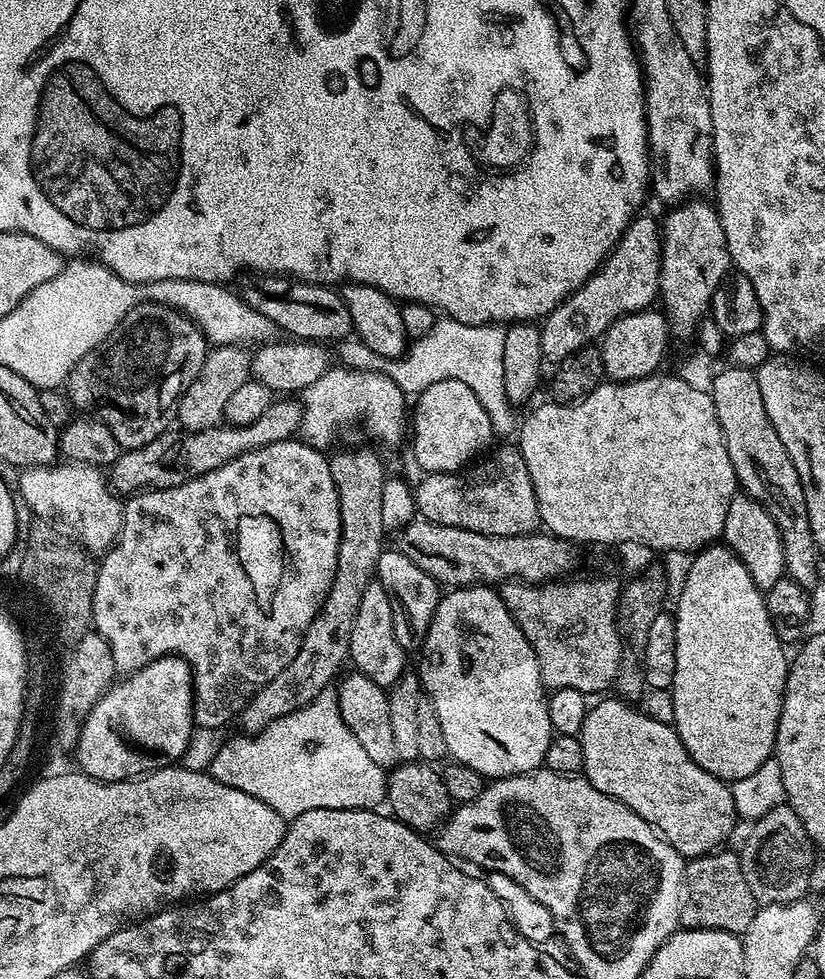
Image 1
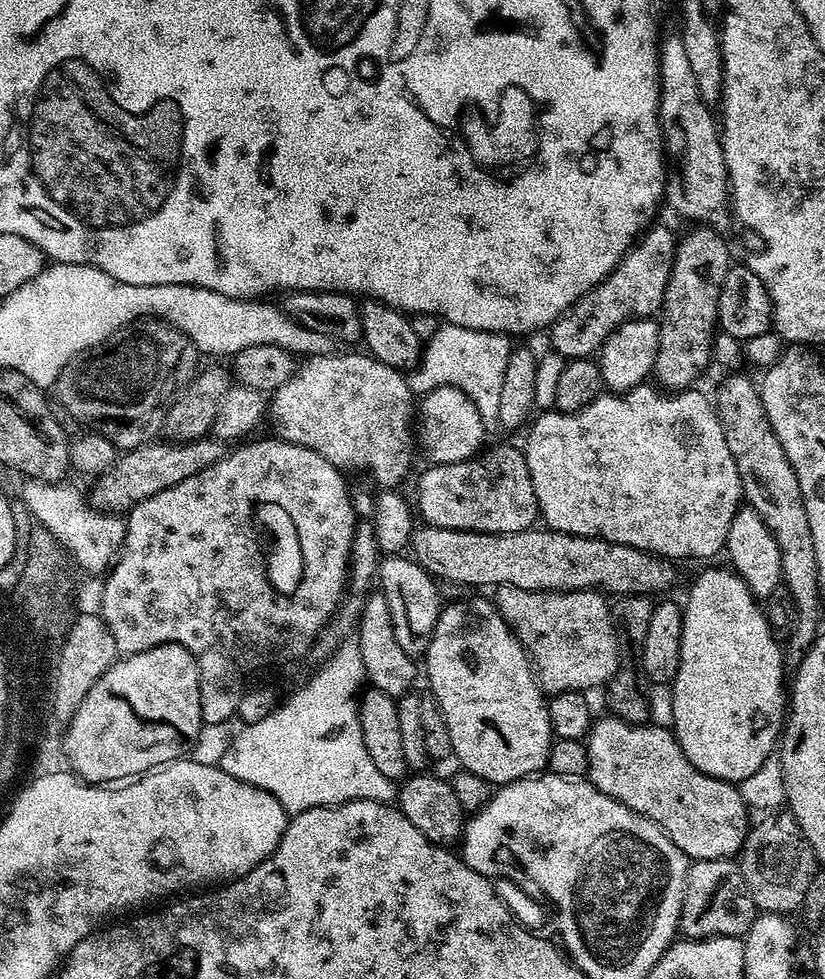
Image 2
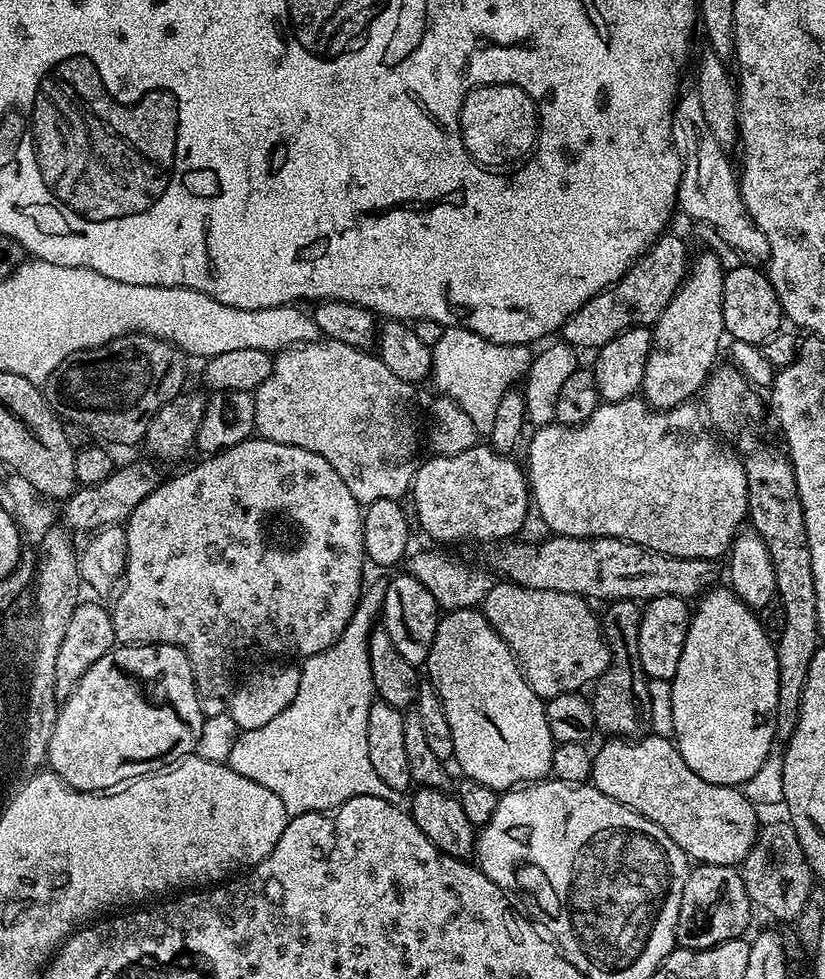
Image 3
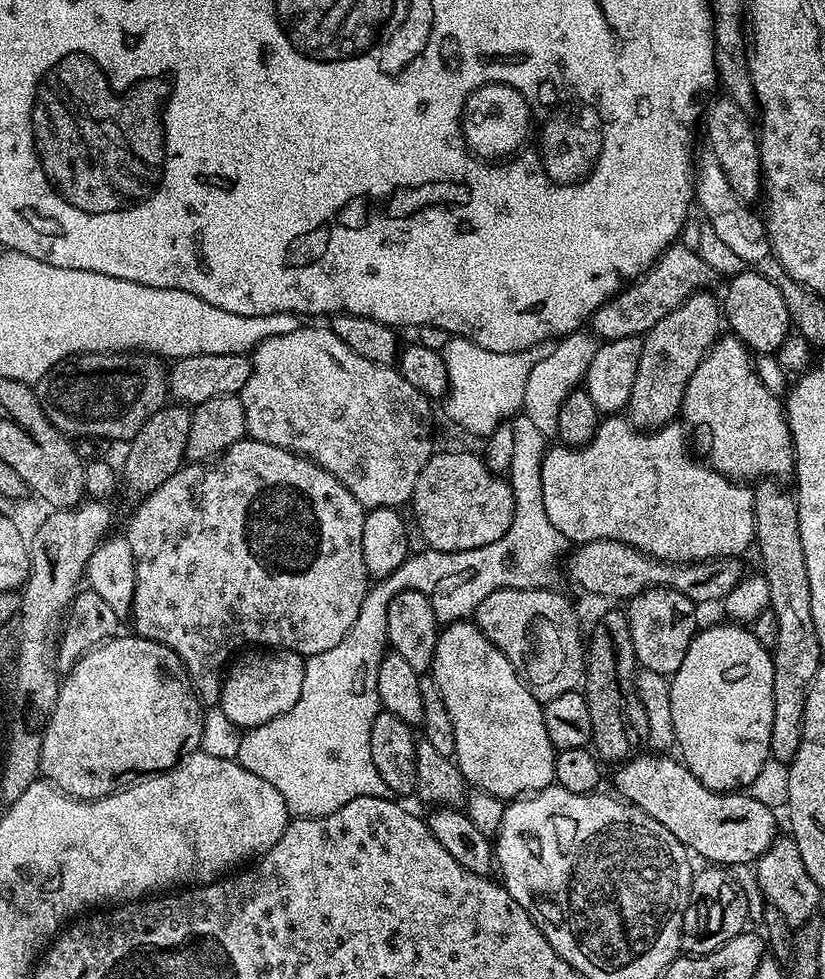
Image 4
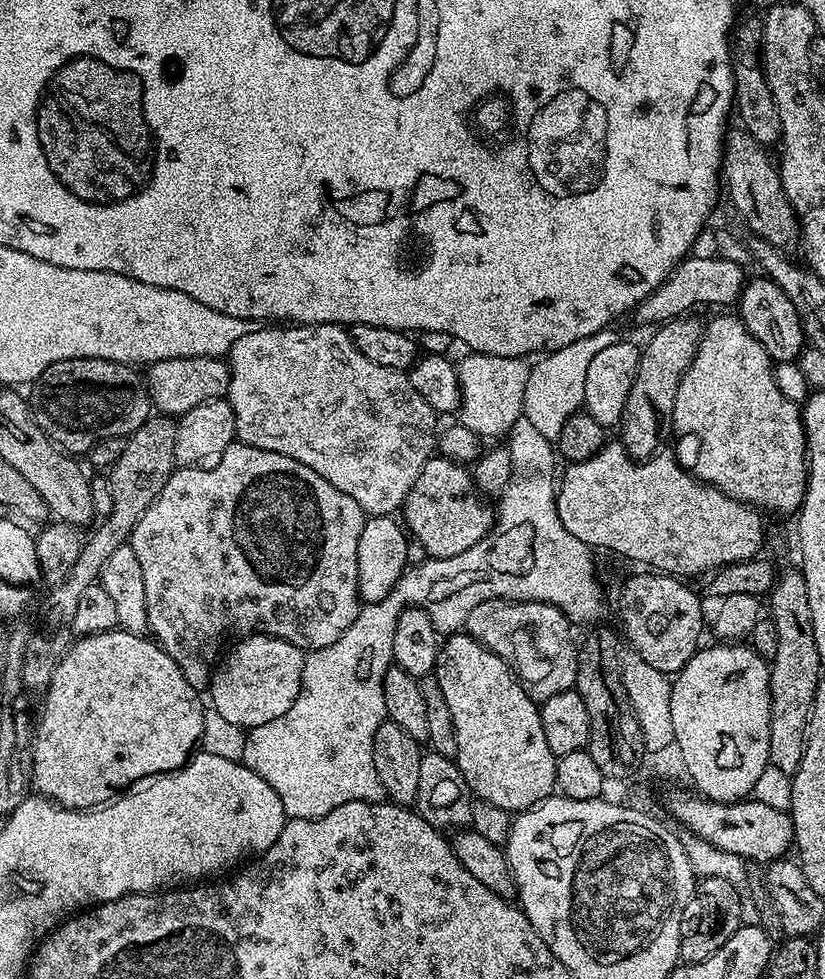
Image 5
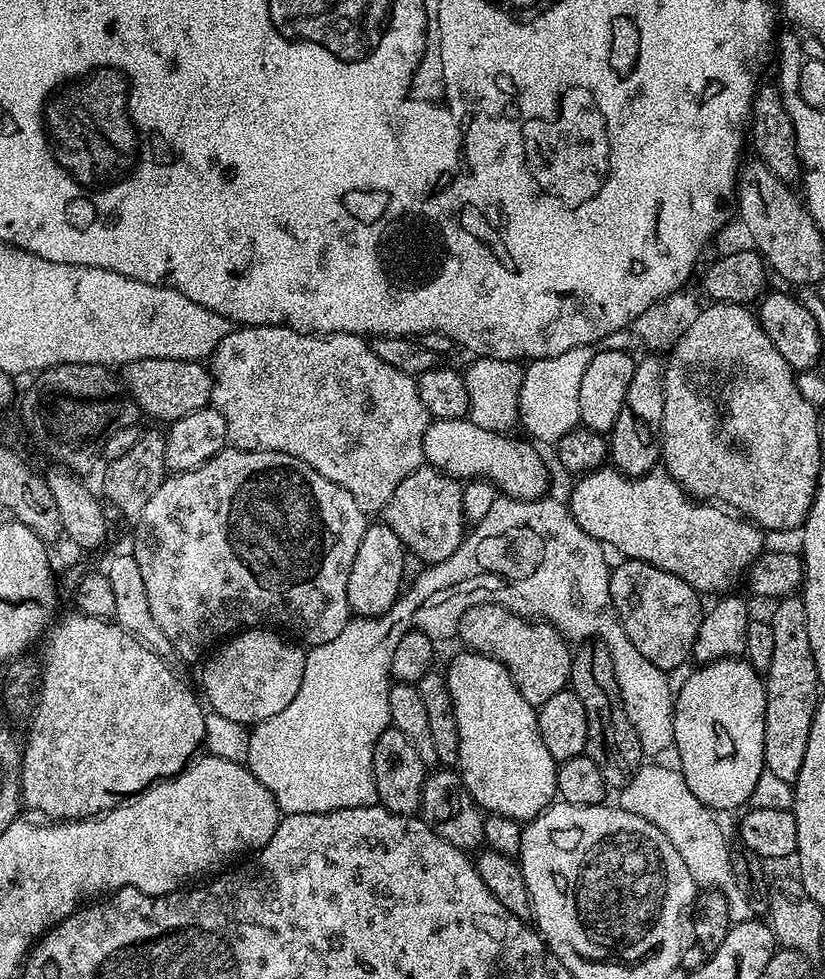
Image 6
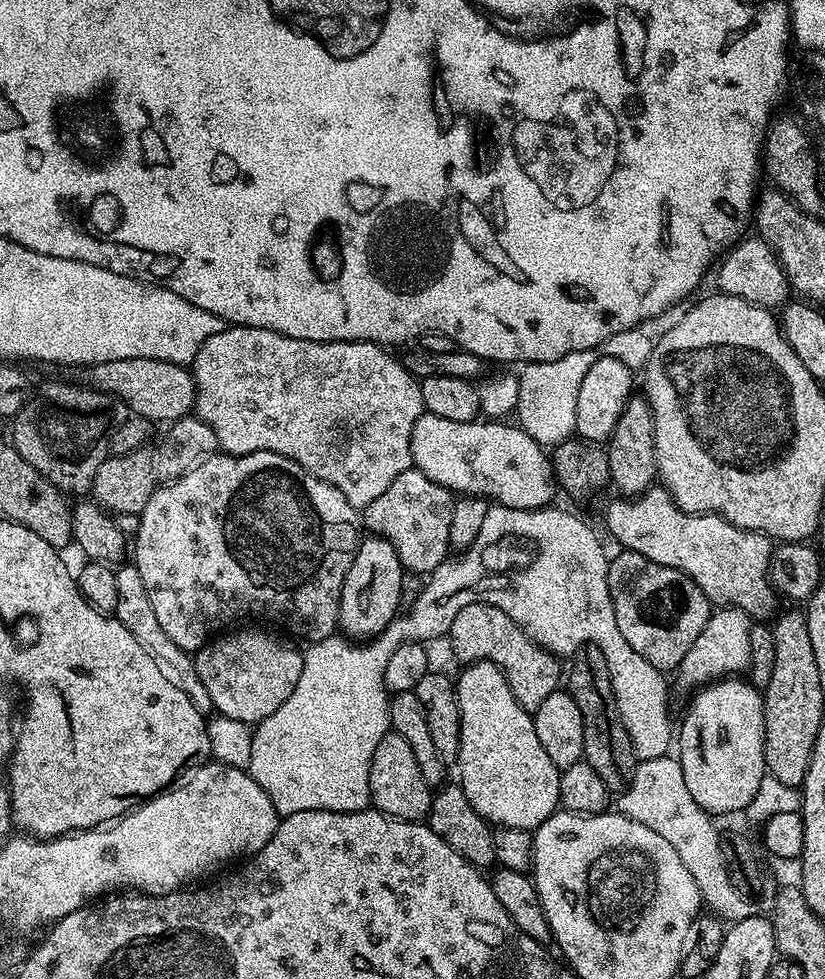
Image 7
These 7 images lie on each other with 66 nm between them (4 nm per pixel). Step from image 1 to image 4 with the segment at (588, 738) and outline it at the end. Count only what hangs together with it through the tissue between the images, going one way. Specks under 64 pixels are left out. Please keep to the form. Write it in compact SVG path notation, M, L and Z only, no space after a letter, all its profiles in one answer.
M637 754L631 760L623 761L619 765L620 768L616 772L616 788L621 797L634 808L640 808L650 818L654 818L654 822L662 822L662 826L666 826L666 830L670 830L670 834L674 834L674 838L678 838L678 842L688 849L689 853L698 855L704 859L704 862L711 862L716 866L733 866L732 864L748 864L760 859L760 855L772 845L773 840L777 839L778 831L776 832L776 816L777 813L773 809L768 808L762 802L758 802L751 794L745 794L743 791L737 790L734 792L715 792L706 786L702 786L702 782L698 782L698 778L694 778L694 774L686 765L679 759L671 760L668 754L652 754L656 756L644 756L645 754Z

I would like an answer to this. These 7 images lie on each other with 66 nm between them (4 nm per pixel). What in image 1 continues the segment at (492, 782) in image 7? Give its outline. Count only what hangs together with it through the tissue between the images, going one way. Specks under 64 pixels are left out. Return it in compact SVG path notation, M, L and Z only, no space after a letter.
M477 582L467 588L445 591L434 610L419 656L420 685L438 714L438 722L442 722L448 756L455 763L478 770L478 774L489 781L531 774L543 765L554 733L550 726L548 696L540 681L540 663L495 587Z

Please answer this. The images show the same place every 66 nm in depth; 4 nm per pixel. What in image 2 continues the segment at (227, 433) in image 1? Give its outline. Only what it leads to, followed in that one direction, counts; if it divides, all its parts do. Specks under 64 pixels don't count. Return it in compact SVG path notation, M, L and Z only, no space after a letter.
M215 438L160 443L149 442L141 448L129 448L117 455L114 466L110 466L106 474L91 481L92 507L102 512L127 514L138 502L162 490L170 490L170 486L178 486L178 482L186 482L186 478L194 478L194 474L214 466L214 462L218 462L226 454L225 445Z

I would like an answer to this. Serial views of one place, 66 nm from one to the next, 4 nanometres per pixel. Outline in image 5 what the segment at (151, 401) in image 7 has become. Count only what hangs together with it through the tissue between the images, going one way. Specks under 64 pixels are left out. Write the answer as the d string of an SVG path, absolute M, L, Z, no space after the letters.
M218 356L166 358L149 364L146 368L148 397L152 400L153 409L157 413L173 418L179 418L185 412L194 410L194 406L202 406L202 402L207 400L227 397L231 377L232 371Z

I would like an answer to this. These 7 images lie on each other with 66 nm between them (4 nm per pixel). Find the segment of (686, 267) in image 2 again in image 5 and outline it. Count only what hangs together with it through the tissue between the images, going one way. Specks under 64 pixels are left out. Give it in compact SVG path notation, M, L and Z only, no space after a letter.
M677 318L659 325L648 345L643 345L638 370L634 374L634 386L630 386L630 398L626 398L618 425L619 443L634 460L647 460L649 456L657 455L660 435L664 427L669 427L680 379L690 366L702 335L701 321L688 319L692 318Z

